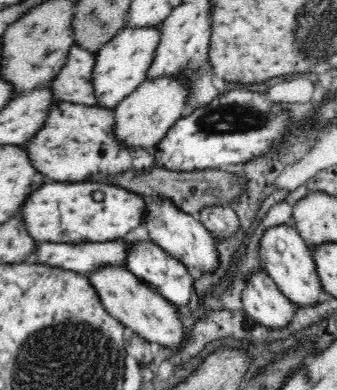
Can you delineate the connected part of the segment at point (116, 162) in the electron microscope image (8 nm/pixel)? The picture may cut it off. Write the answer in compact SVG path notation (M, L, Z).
M55 103L49 109L45 127L41 127L41 131L37 131L37 135L27 143L29 159L33 159L33 167L37 167L37 171L53 181L85 181L89 175L93 181L97 181L105 179L105 175L115 175L125 169L146 172L159 167L155 164L155 151L134 147L127 149L123 145L117 145L113 139L113 125L113 109Z

